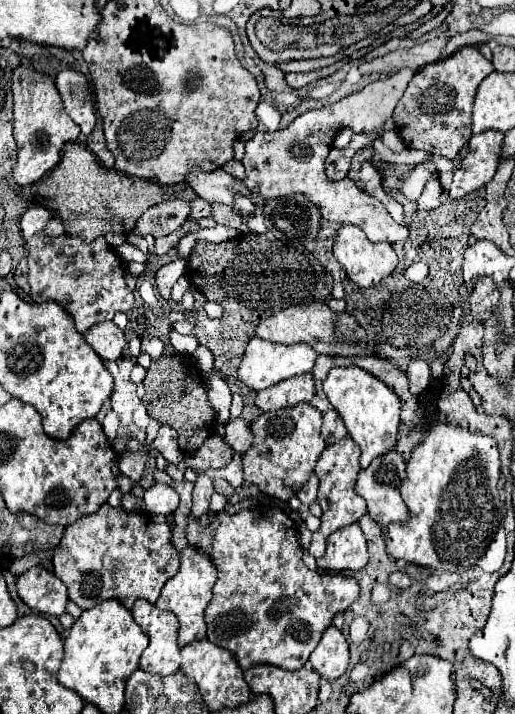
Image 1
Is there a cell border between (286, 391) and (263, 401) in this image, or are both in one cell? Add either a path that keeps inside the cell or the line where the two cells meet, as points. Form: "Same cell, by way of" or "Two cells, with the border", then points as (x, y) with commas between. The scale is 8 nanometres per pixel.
Same cell, by way of (264, 396)

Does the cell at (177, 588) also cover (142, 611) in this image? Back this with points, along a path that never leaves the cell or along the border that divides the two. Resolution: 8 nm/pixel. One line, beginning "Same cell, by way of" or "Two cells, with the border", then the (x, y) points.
Two cells, with the border (155, 604), (155, 606), (158, 607), (158, 609), (164, 611), (171, 611), (178, 618), (179, 631), (177, 636), (177, 642), (181, 648)

